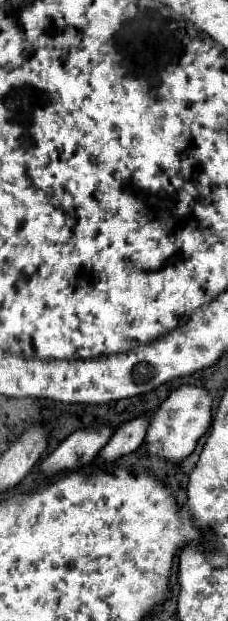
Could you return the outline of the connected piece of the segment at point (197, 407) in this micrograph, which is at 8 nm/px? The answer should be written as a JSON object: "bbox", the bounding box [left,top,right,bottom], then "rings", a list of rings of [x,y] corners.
{"bbox":[146,384,212,462],"rings":[[[192,384],[178,386],[154,412],[146,434],[146,448],[148,452],[160,458],[180,462],[182,458],[192,454],[198,438],[208,430],[210,420],[212,420],[212,396],[208,394],[208,390],[204,386]]]}

